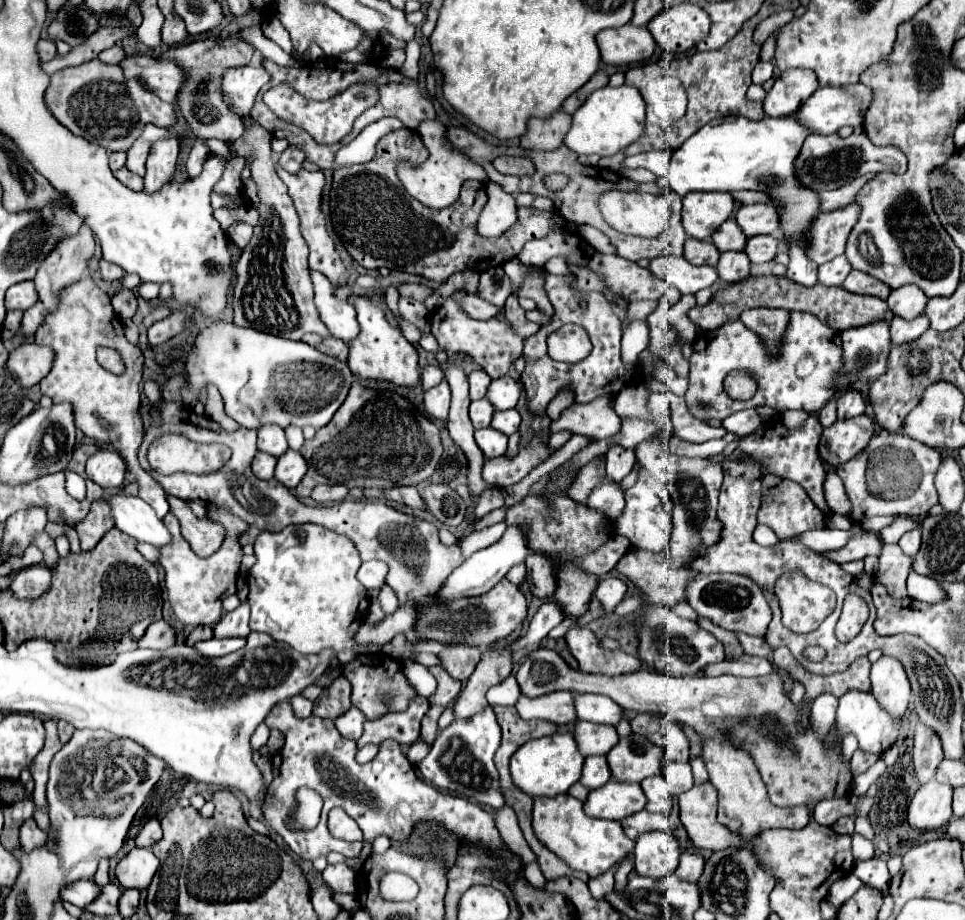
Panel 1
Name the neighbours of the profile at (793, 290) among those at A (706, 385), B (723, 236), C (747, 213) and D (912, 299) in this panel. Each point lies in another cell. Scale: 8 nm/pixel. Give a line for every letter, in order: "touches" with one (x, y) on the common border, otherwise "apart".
A: touches (817, 319)
B: apart
C: apart
D: touches (889, 308)

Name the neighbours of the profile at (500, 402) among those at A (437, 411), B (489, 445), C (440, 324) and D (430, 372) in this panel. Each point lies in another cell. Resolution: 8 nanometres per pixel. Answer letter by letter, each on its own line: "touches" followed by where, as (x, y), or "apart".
A: apart
B: apart
C: touches (500, 376)
D: apart

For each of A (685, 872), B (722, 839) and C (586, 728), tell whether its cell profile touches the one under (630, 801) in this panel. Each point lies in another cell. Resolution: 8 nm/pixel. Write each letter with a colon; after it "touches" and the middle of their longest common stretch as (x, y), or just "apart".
A: apart
B: apart
C: apart

